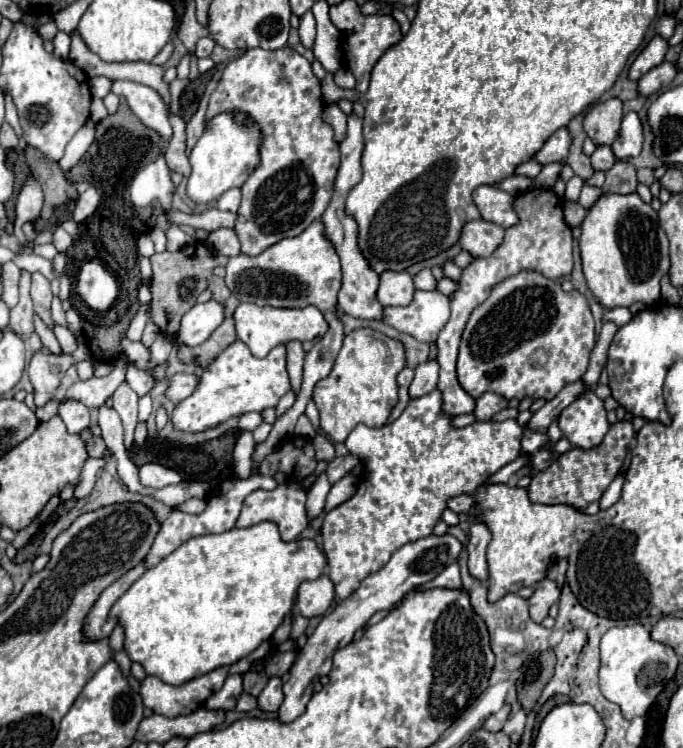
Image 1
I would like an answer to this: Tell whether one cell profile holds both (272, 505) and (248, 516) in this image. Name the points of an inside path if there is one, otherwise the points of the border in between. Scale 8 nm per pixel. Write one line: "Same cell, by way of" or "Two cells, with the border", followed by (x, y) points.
Same cell, by way of (260, 514)

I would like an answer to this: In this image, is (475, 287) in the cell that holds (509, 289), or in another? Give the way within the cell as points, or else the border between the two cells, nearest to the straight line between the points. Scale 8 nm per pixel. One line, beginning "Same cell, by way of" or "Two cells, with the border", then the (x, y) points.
Two cells, with the border (457, 365), (461, 337), (472, 312), (490, 297), (492, 290), (500, 282), (523, 271), (537, 272), (546, 278), (550, 278), (550, 280), (560, 280)

